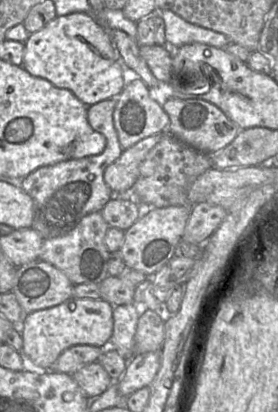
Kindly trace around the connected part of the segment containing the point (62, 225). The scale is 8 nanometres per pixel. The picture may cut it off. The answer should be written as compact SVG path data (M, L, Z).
M110 98L87 109L90 126L106 138L106 146L102 153L40 167L20 181L20 187L31 196L35 204L35 216L31 228L36 230L43 239L67 234L87 214L101 212L113 197L113 191L104 181L104 171L121 156L124 150L114 126L115 106L116 98Z

